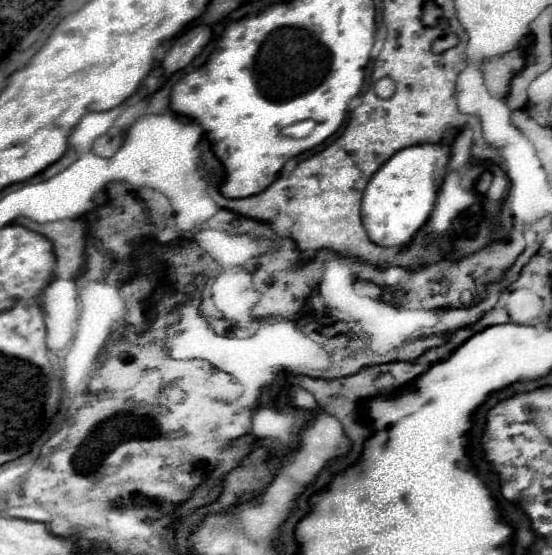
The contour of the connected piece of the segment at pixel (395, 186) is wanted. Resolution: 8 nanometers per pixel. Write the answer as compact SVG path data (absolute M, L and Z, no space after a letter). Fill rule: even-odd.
M450 142L410 146L394 154L394 158L390 158L390 162L386 162L386 166L374 174L362 198L362 224L366 226L372 242L378 242L380 246L402 246L410 242L410 238L434 210L438 196L436 180L446 174L450 150Z

